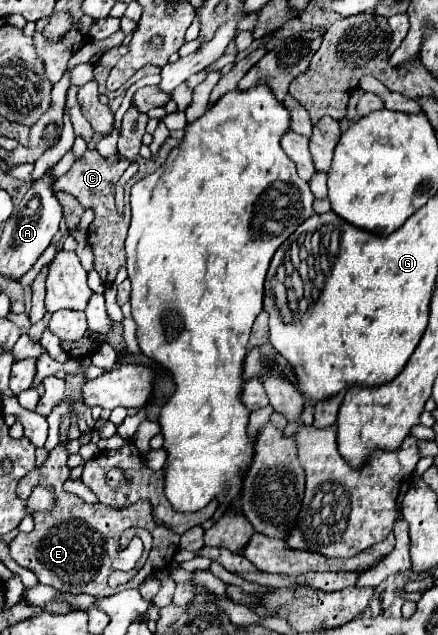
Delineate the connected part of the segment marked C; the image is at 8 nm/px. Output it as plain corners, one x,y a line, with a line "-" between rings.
87,150
81,160
77,160
67,174
55,180
53,190
73,194
81,206
91,208
95,212
95,220
91,222
91,228
87,232
89,244
95,252
95,270
99,272
101,280
111,284
115,280
115,274
121,266
125,266
125,238
127,238
127,228
129,228
129,216
119,216
115,210
115,184
121,178
121,174
127,170
131,164
129,158
115,154
111,158
101,158
95,150

